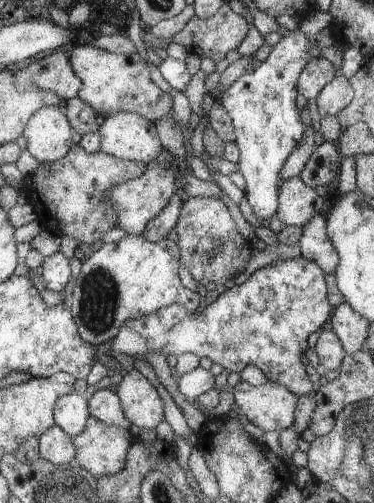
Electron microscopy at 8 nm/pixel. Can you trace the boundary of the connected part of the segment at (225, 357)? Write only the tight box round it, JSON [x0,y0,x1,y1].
[112,256,333,397]

